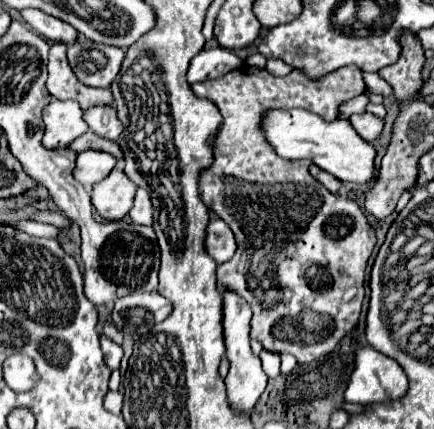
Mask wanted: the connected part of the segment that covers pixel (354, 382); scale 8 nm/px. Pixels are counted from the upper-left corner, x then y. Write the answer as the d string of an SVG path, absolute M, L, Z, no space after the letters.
M359 348L355 356L355 370L351 374L349 386L345 390L345 400L347 402L357 402L357 404L381 404L381 402L391 402L399 400L407 394L409 390L409 378L405 370L385 354L377 352L375 348Z

